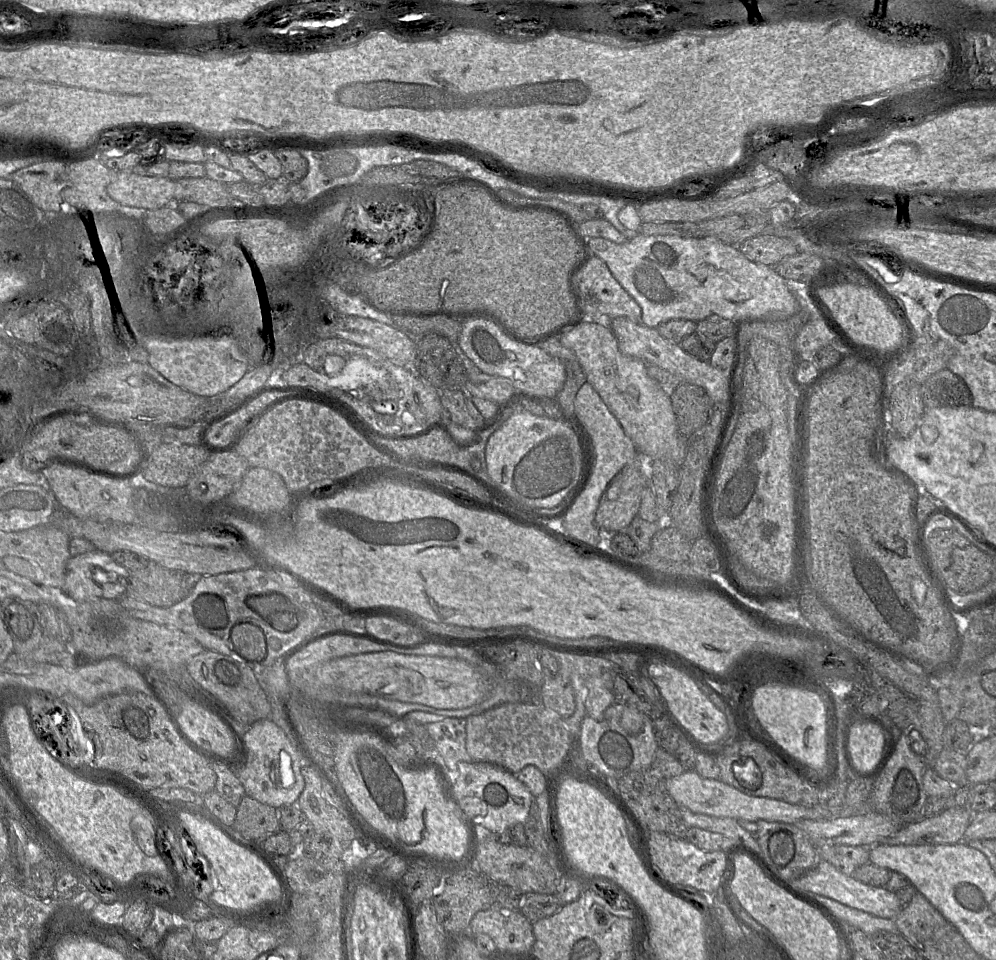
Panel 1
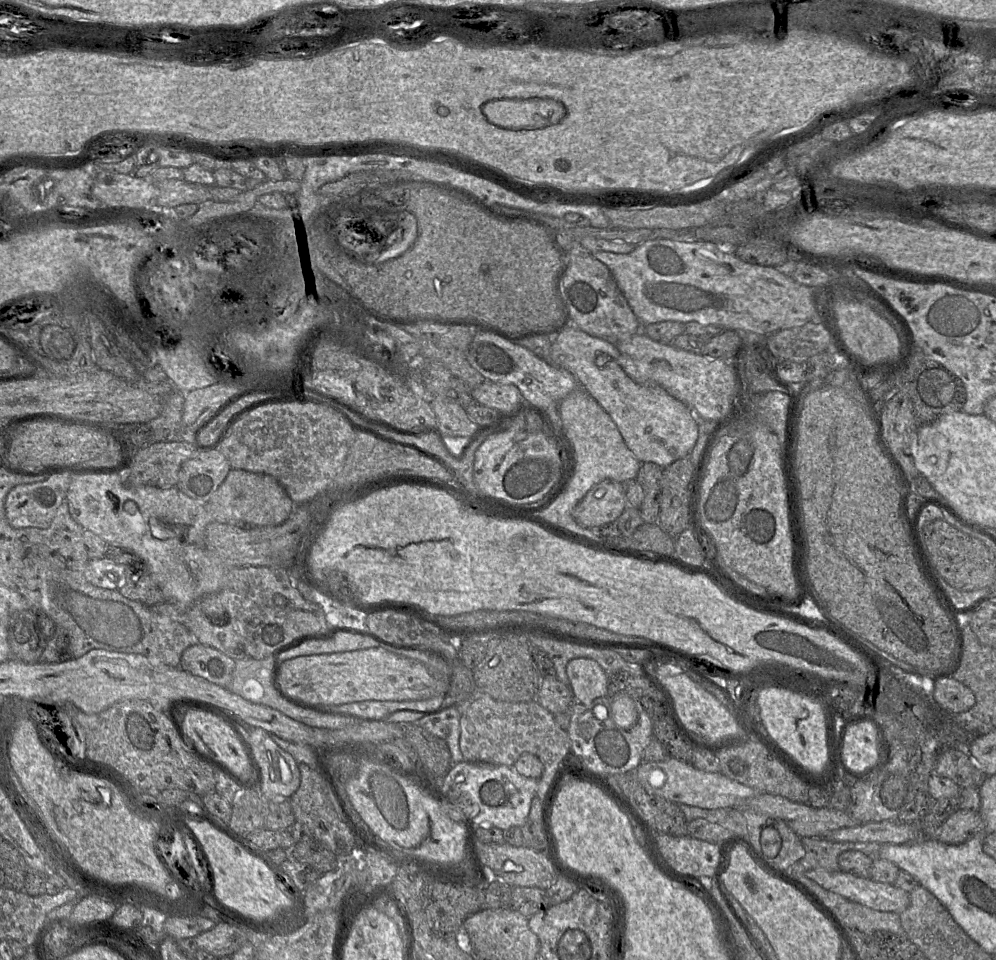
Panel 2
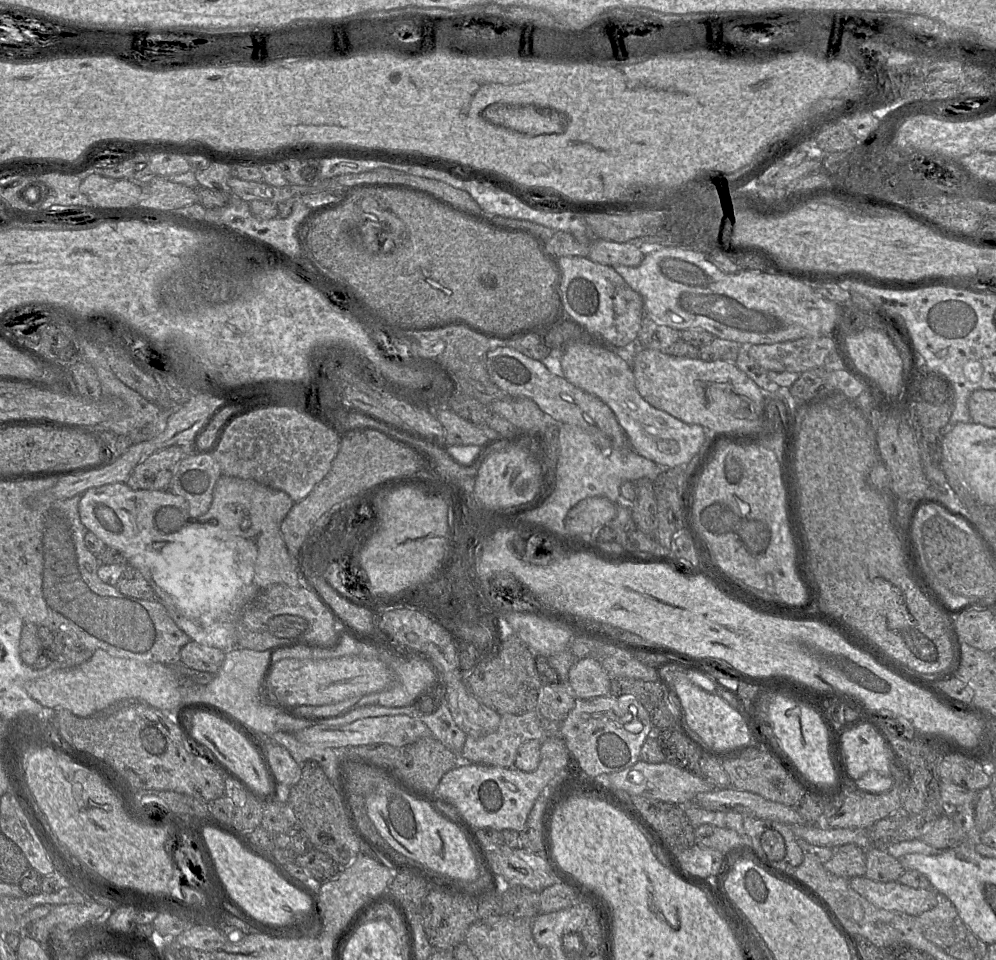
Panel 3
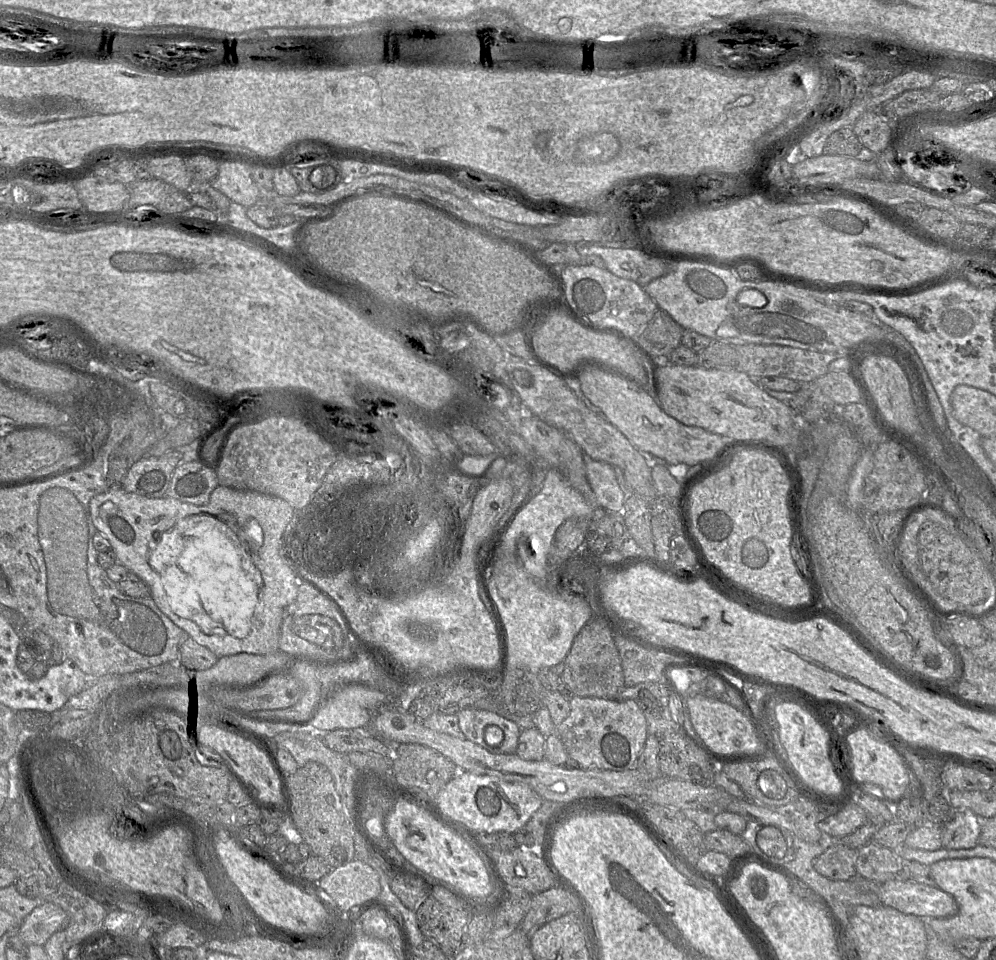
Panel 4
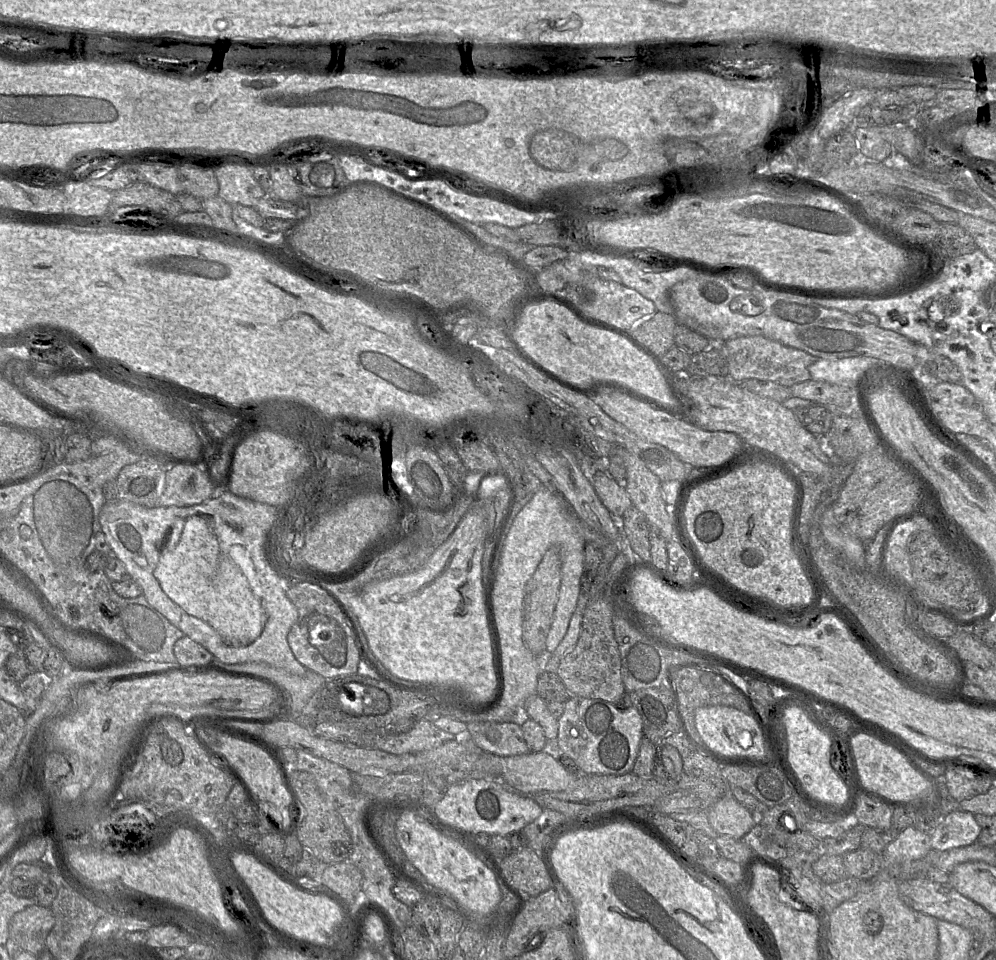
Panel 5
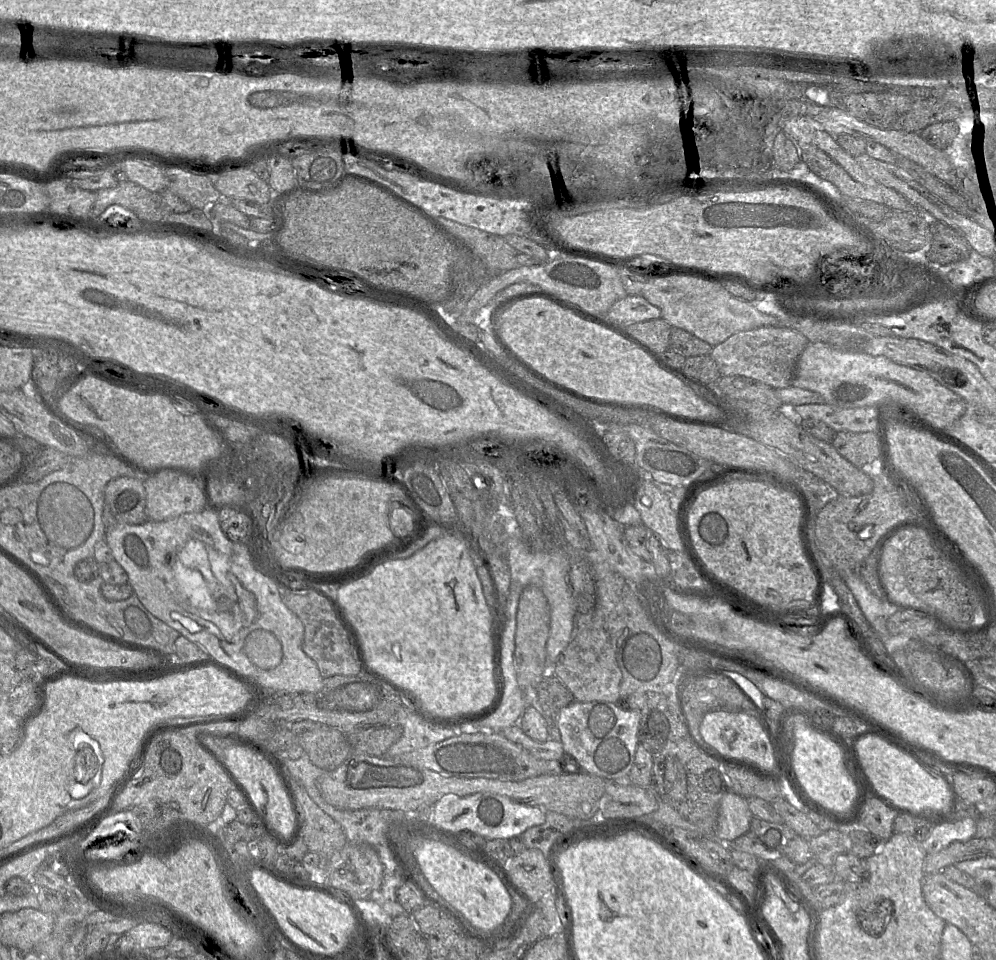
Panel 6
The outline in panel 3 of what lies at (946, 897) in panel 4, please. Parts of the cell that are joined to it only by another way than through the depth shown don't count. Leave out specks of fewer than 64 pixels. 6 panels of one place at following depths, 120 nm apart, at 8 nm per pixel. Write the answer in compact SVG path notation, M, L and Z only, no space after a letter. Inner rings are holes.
M858 876L851 878L849 885L879 908L912 916L919 916L937 904L937 892L933 889L914 889L898 881L878 882Z

